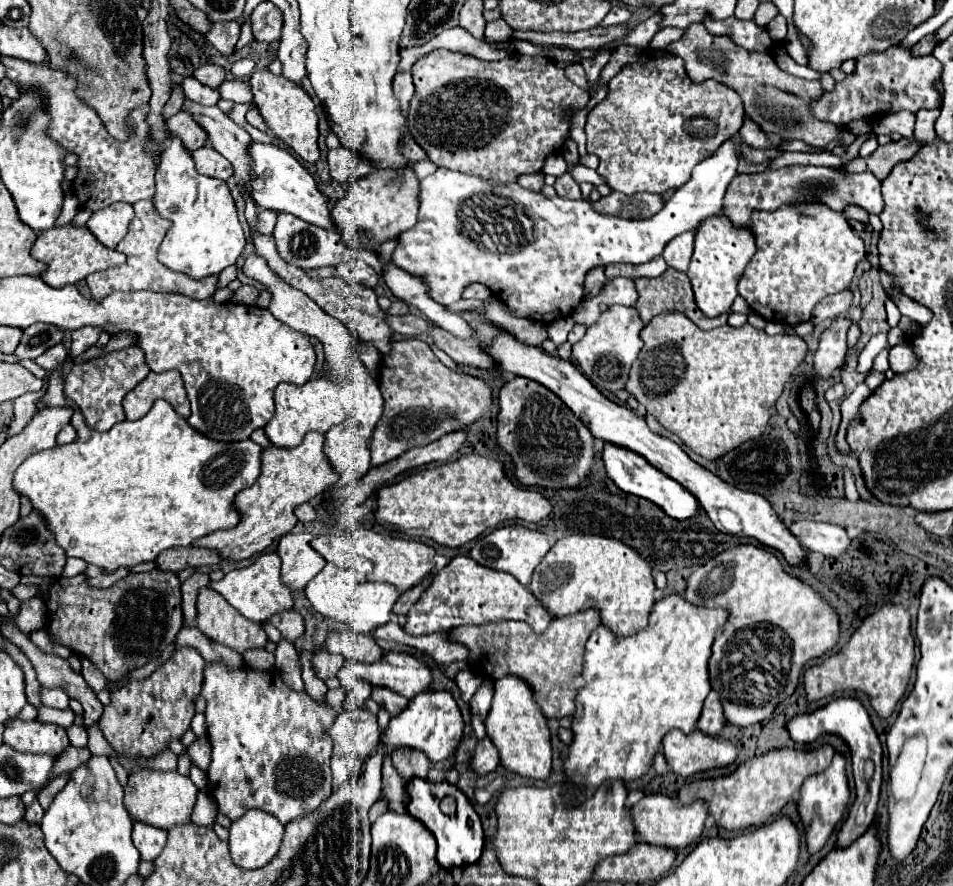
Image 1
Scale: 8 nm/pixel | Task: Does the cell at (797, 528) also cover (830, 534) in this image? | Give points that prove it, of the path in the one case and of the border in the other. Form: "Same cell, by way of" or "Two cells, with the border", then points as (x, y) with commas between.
Same cell, by way of (828, 532)

